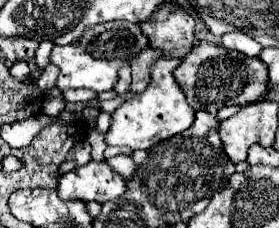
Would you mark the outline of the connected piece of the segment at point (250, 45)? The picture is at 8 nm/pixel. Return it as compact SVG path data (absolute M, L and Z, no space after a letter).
M228 33L222 37L222 45L226 49L232 49L232 51L238 51L246 57L258 57L260 51L262 51L262 45L256 43L252 37L244 35L244 33Z

